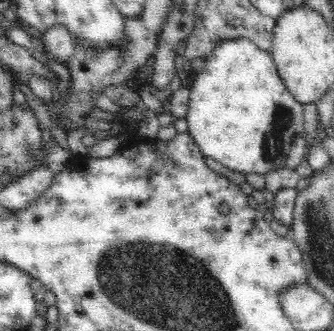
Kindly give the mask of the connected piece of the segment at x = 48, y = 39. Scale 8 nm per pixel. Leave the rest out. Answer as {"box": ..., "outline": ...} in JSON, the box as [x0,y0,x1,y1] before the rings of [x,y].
{"box":[42,23,74,65],"outline":[[[56,23],[42,33],[42,52],[50,59],[67,65],[74,54],[74,41],[64,23]]]}

